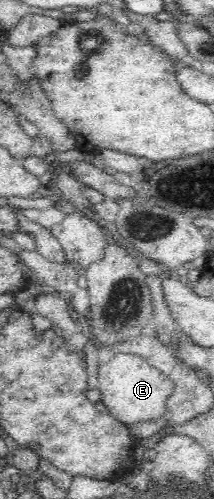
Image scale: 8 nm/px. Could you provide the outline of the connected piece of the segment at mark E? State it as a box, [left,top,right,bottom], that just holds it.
[97,352,174,426]

